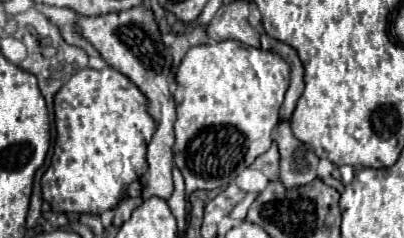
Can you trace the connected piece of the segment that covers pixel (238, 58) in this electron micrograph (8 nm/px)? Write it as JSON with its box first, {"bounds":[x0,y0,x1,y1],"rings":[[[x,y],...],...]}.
{"bounds":[173,41,289,193],"rings":[[[239,41],[205,43],[187,51],[177,69],[175,83],[177,89],[173,97],[177,103],[177,121],[173,157],[185,177],[187,193],[229,185],[239,171],[247,169],[273,143],[273,129],[277,127],[279,109],[289,87],[289,65],[277,53],[247,47]]]}

